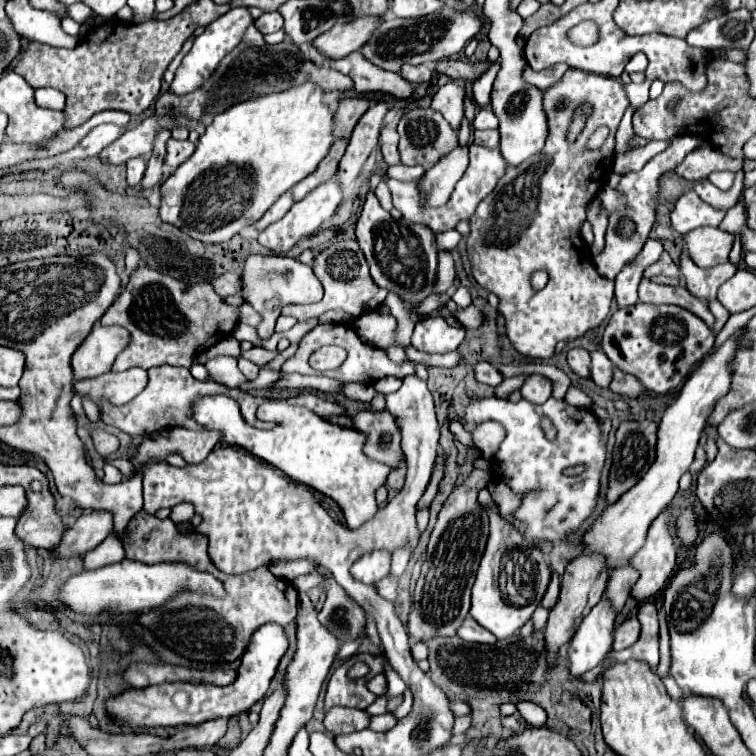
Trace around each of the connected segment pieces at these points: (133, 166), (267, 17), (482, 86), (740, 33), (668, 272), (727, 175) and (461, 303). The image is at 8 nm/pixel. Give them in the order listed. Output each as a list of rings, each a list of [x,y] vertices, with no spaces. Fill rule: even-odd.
[[[134,158],[134,160],[128,160],[128,162],[126,162],[126,167],[126,177],[128,184],[132,188],[138,189],[146,170],[146,164],[144,164],[144,160],[142,160],[142,158]]]
[[[266,12],[266,14],[262,14],[254,24],[256,24],[256,28],[258,28],[262,34],[270,34],[270,32],[280,30],[282,24],[284,24],[284,20],[282,20],[282,16],[280,16],[278,12]]]
[[[496,60],[496,62],[492,64],[492,68],[490,68],[490,70],[486,70],[486,72],[484,72],[484,76],[480,76],[480,78],[474,82],[472,92],[474,92],[474,100],[476,100],[480,106],[486,106],[486,104],[490,102],[492,82],[494,82],[494,78],[496,78],[498,70],[500,70],[500,60]]]
[[[746,8],[722,14],[712,18],[698,28],[690,30],[686,42],[696,48],[704,50],[718,50],[718,48],[748,48],[754,40],[754,26],[750,12]]]
[[[664,250],[662,256],[658,258],[658,262],[650,265],[650,268],[644,272],[644,276],[656,276],[656,274],[664,274],[664,276],[680,276],[680,270],[678,266],[672,262],[672,258],[668,256],[668,252]]]
[[[712,172],[708,176],[708,180],[720,190],[730,190],[732,182],[734,182],[734,174],[732,172]]]
[[[460,286],[460,288],[452,294],[452,300],[456,302],[458,308],[466,308],[466,306],[472,304],[472,300],[470,300],[470,292],[468,292],[468,288],[464,288],[464,286]]]

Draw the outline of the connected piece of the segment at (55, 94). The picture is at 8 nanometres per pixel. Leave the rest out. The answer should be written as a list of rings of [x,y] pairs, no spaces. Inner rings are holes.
[[[38,88],[34,92],[34,98],[40,108],[52,108],[52,110],[62,110],[66,96],[54,88]]]

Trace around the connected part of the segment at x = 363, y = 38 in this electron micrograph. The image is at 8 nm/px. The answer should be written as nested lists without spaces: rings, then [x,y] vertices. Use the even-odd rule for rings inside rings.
[[[378,16],[352,18],[350,22],[344,22],[320,34],[320,38],[312,42],[312,46],[316,46],[328,58],[344,58],[350,52],[360,50],[370,40],[374,30],[382,24],[382,20],[384,18]]]

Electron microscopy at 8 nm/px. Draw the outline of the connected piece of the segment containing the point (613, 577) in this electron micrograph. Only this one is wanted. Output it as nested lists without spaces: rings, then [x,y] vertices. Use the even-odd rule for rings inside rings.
[[[630,562],[620,566],[620,568],[614,568],[610,572],[610,580],[608,580],[608,586],[606,586],[606,596],[612,598],[616,610],[622,610],[626,598],[630,596],[632,586],[638,578],[640,578],[640,572]]]

